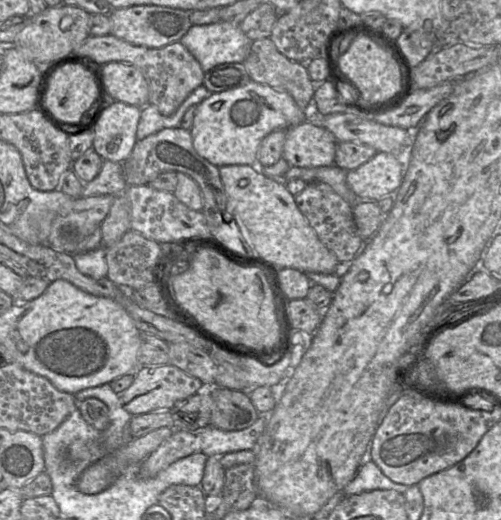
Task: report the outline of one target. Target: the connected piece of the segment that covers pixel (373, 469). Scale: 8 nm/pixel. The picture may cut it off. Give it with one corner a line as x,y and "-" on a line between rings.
370,460
359,468
355,477
346,485
341,494
350,496
373,490
395,490
403,494
408,487
390,480
376,463

